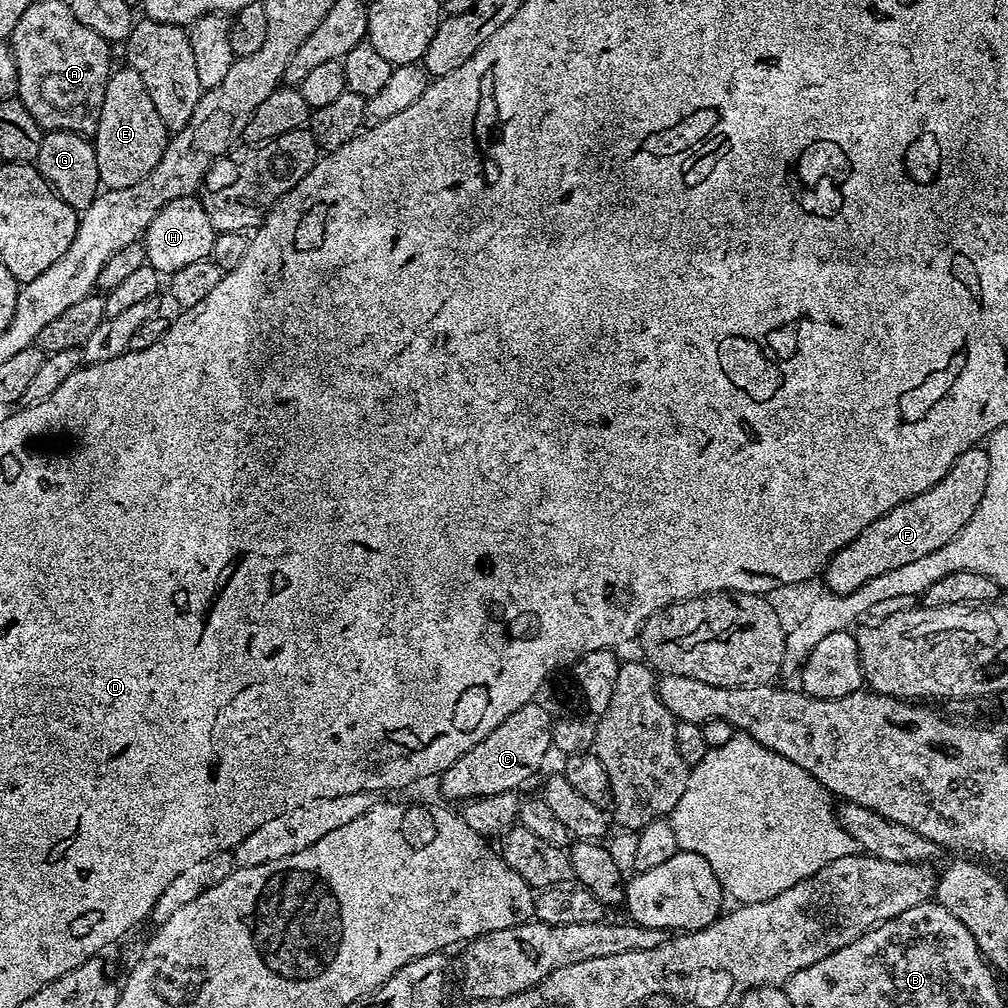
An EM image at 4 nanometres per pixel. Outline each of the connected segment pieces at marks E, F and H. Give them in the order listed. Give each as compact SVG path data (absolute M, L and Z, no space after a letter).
M117 67L106 82L106 94L102 98L102 110L94 133L101 185L105 189L126 190L142 182L142 178L161 160L169 139L167 128L138 70Z
M977 446L963 452L950 466L950 470L929 492L918 494L887 512L882 518L870 522L866 530L858 534L842 550L832 555L826 565L827 591L836 596L858 590L870 578L894 570L894 566L906 566L918 562L934 550L942 550L974 518L982 494L986 494L986 482L990 478L990 458L987 447Z
M193 194L174 198L150 222L144 232L142 243L145 248L147 264L161 274L171 274L182 270L182 266L191 266L193 262L209 259L212 247L218 235L217 225L214 223L213 213L204 206L203 199Z

